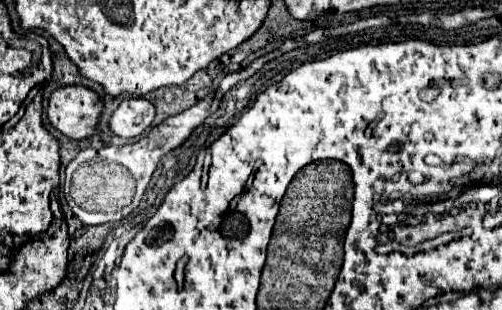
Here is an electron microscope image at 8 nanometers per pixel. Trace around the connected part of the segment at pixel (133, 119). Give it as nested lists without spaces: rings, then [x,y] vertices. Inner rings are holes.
[[[128,97],[122,99],[116,111],[110,115],[108,129],[118,137],[138,137],[150,127],[154,115],[156,109],[150,101],[142,97]]]

